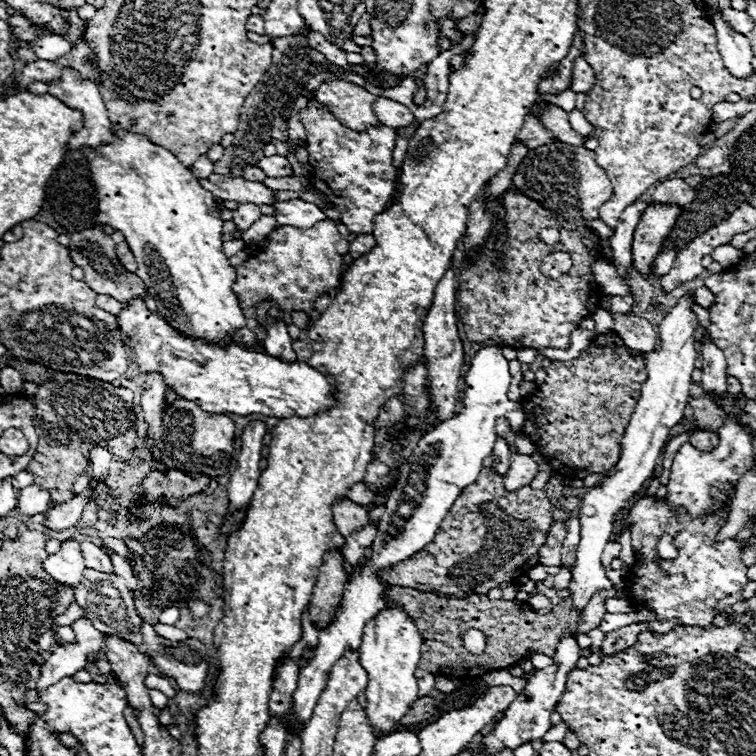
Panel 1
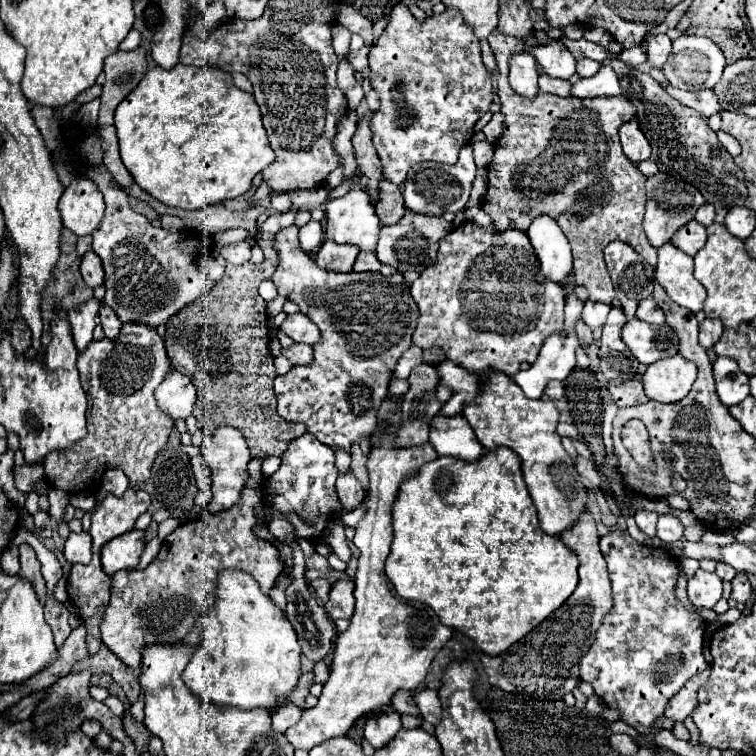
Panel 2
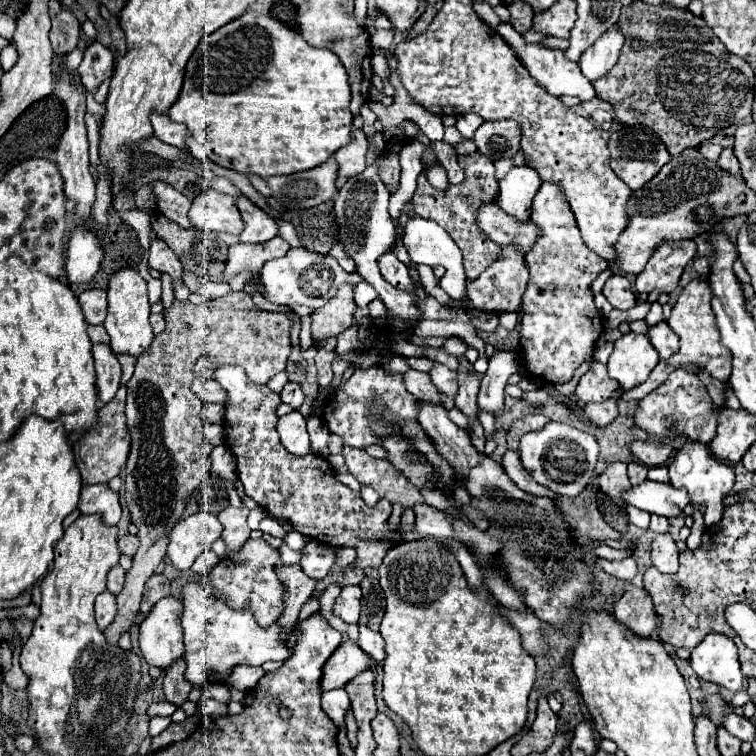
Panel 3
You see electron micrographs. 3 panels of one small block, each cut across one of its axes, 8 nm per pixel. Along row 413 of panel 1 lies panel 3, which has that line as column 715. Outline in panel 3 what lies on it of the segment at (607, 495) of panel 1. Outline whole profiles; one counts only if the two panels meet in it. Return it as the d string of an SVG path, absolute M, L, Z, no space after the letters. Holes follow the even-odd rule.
M708 634L690 654L692 670L706 682L714 682L726 690L738 692L744 674L738 662L736 644L722 634Z

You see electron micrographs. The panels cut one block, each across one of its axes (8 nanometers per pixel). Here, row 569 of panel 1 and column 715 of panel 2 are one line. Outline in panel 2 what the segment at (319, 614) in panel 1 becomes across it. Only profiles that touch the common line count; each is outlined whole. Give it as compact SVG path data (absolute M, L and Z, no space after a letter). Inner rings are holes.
M704 320L702 324L700 324L700 336L698 336L698 342L700 342L700 346L702 348L712 348L718 340L720 340L720 336L722 336L722 322L718 322L718 320Z

